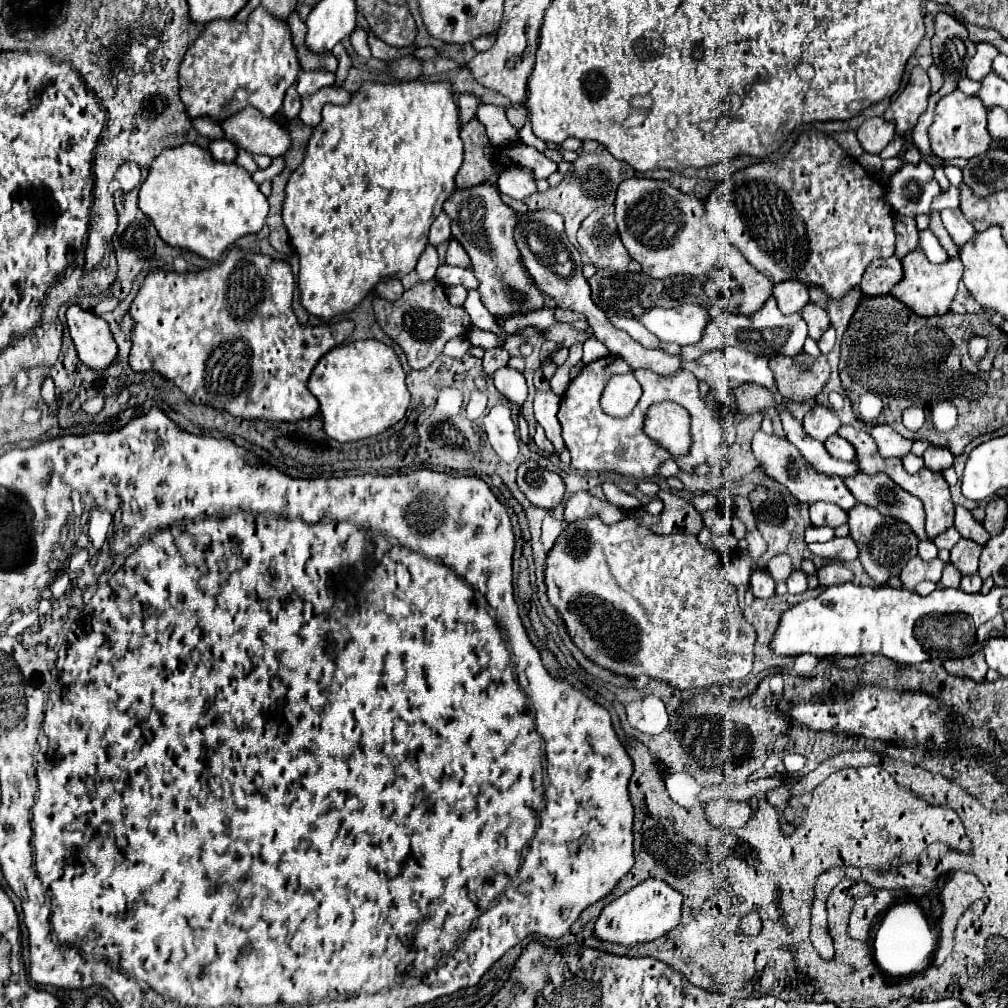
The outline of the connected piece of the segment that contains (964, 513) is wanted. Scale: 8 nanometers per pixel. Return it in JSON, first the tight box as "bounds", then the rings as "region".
{"bounds":[955,507,991,545],"region":[[[955,507],[955,527],[957,527],[957,531],[959,531],[963,537],[975,539],[975,541],[979,541],[981,545],[985,545],[987,539],[991,537],[991,535],[983,529],[983,525],[981,525],[979,521],[975,521],[973,515],[971,515],[965,507]]]}

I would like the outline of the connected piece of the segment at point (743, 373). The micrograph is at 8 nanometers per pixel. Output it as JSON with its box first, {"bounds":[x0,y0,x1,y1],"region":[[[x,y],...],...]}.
{"bounds":[725,347,775,391],"region":[[[731,347],[725,351],[725,367],[737,383],[761,383],[767,389],[775,391],[769,359],[763,355],[755,355],[751,351]]]}

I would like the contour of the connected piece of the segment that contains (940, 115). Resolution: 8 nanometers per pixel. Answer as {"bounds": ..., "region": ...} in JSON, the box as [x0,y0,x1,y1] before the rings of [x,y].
{"bounds":[929,89,991,159],"region":[[[959,89],[941,97],[935,107],[935,119],[929,127],[929,139],[933,153],[939,159],[971,159],[985,153],[991,145],[991,135],[987,131],[987,109],[983,107],[981,99],[977,95],[965,95]]]}

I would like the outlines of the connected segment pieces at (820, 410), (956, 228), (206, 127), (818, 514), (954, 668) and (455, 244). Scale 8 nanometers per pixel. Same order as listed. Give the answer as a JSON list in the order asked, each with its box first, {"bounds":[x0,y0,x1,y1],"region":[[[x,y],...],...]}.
[{"bounds":[803,403,841,441],"region":[[[815,403],[813,409],[805,415],[803,427],[805,427],[805,431],[807,431],[813,439],[825,441],[829,435],[837,433],[837,429],[841,427],[841,421],[839,421],[839,417],[837,417],[837,413],[835,413],[833,409]]]},{"bounds":[941,209,977,247],"region":[[[943,209],[941,211],[941,219],[943,219],[943,225],[945,229],[949,231],[953,243],[957,247],[965,245],[977,231],[975,227],[967,221],[967,217],[961,213],[961,209]]]},{"bounds":[193,117,225,139],"region":[[[199,117],[199,119],[193,119],[193,123],[195,123],[195,129],[197,129],[201,135],[205,135],[207,139],[225,139],[223,129],[221,129],[213,119],[209,119],[209,117]]]},{"bounds":[809,503,847,529],"region":[[[813,503],[809,511],[811,511],[811,521],[817,527],[829,525],[835,529],[835,527],[847,523],[847,511],[843,511],[835,503]]]},{"bounds":[943,651,987,681],"region":[[[977,651],[971,657],[963,657],[963,659],[947,659],[943,661],[945,669],[951,675],[959,675],[959,677],[969,677],[973,681],[983,681],[985,673],[987,673],[987,663],[985,663],[985,655],[983,651]]]},{"bounds":[447,239,471,267],"region":[[[449,239],[449,249],[447,249],[447,265],[459,265],[459,267],[471,267],[471,259],[467,251],[461,247],[457,239]]]}]

